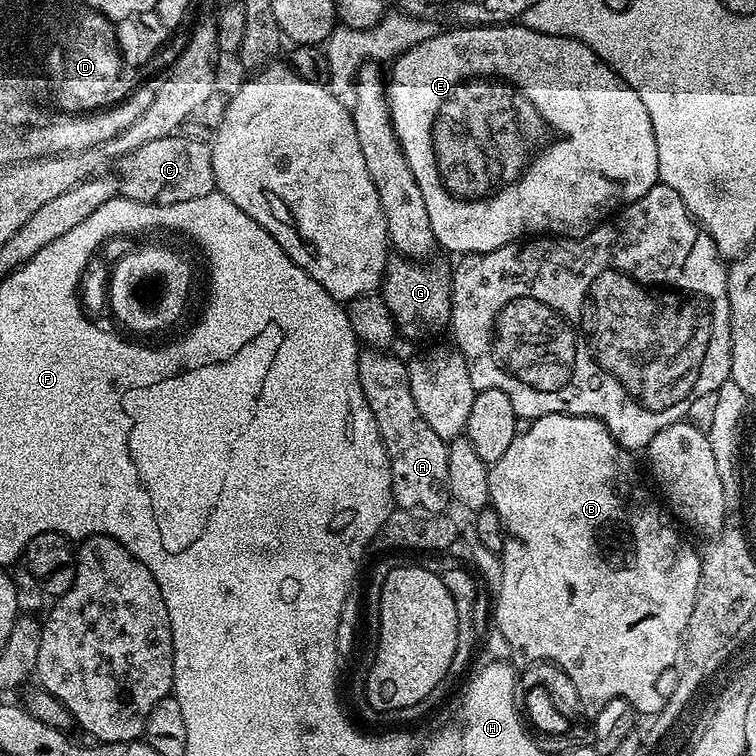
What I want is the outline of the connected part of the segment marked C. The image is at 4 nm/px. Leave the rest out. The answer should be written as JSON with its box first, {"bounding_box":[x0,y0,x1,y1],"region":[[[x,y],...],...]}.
{"bounding_box":[119,134,215,204],"region":[[[173,134],[157,138],[154,142],[146,142],[146,146],[138,146],[138,150],[120,157],[119,175],[122,177],[127,199],[143,204],[177,204],[205,196],[215,189],[211,147],[205,141],[203,144],[200,140],[180,135]]]}

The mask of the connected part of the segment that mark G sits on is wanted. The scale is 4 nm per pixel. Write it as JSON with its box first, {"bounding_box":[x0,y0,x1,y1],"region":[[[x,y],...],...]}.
{"bounding_box":[382,258,452,341],"region":[[[400,258],[389,263],[382,281],[382,295],[390,314],[396,323],[396,331],[408,340],[431,341],[440,331],[447,329],[452,323],[452,272],[444,264],[428,264],[432,262],[409,262]]]}

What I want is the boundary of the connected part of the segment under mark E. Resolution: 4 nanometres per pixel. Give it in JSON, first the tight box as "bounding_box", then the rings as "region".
{"bounding_box":[386,26,660,254],"region":[[[452,26],[449,32],[437,31],[429,40],[423,40],[418,46],[406,50],[401,56],[395,57],[391,61],[392,77],[386,80],[386,95],[390,101],[390,111],[392,113],[392,129],[396,132],[396,137],[400,143],[400,148],[404,152],[406,162],[418,182],[418,190],[422,190],[422,198],[426,198],[426,214],[430,214],[430,226],[434,230],[434,238],[437,245],[448,252],[460,252],[459,254],[475,254],[477,252],[489,252],[498,250],[507,244],[515,244],[525,239],[526,233],[532,238],[539,237],[541,234],[551,234],[556,238],[583,238],[601,223],[609,214],[615,213],[617,209],[625,204],[642,198],[654,187],[660,179],[660,172],[656,169],[656,135],[650,122],[650,114],[646,106],[642,106],[642,98],[638,98],[635,90],[622,79],[613,68],[609,68],[603,60],[590,50],[590,46],[583,44],[581,40],[575,40],[569,36],[551,36],[535,32],[523,26]]]}

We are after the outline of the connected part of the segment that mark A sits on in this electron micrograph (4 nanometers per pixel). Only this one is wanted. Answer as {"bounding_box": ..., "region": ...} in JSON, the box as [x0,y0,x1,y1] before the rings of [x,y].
{"bounding_box":[358,350,450,513],"region":[[[384,350],[361,351],[358,378],[388,455],[395,507],[443,513],[444,507],[450,504],[449,445],[426,424],[425,418],[418,412],[411,394],[408,364],[388,355],[392,354]]]}

